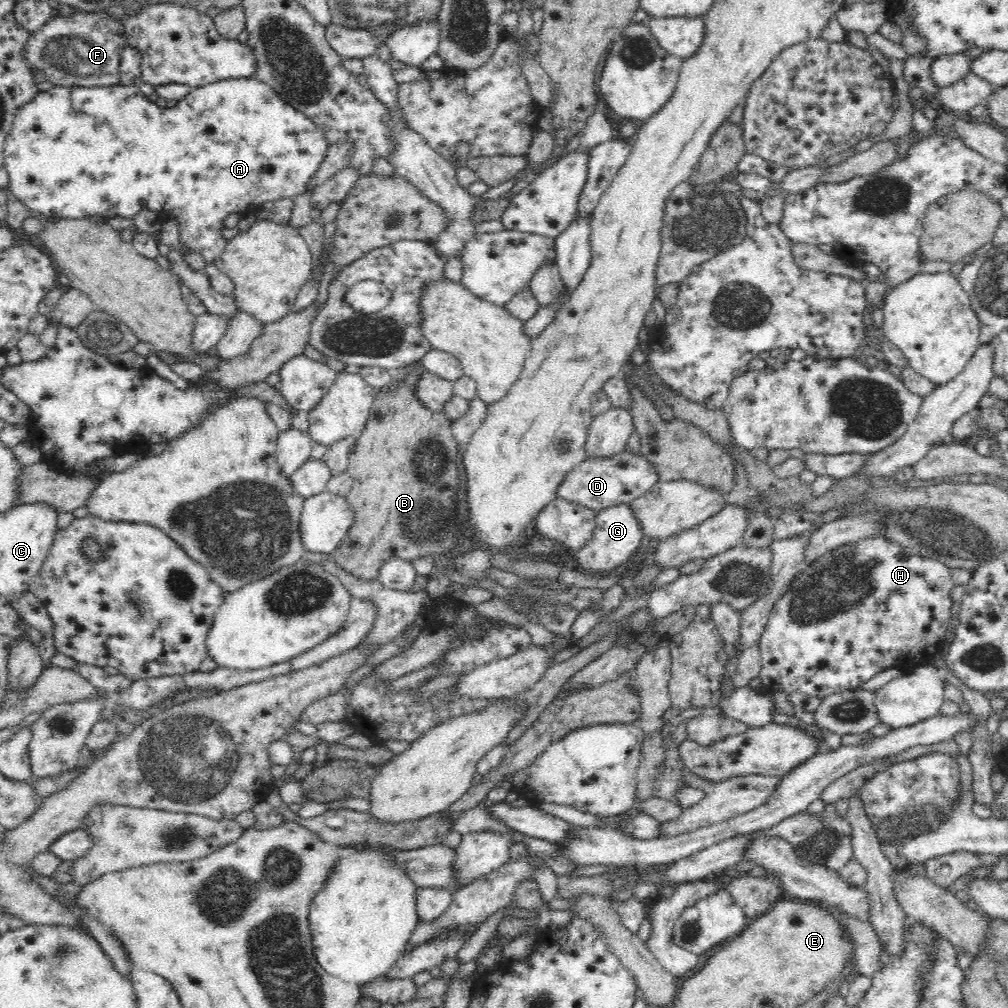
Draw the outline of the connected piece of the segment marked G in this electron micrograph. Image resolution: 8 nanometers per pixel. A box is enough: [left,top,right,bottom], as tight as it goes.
[573,503,643,574]

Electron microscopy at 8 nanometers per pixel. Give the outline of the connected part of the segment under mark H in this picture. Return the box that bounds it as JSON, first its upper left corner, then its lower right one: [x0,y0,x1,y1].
[719,536,955,729]

